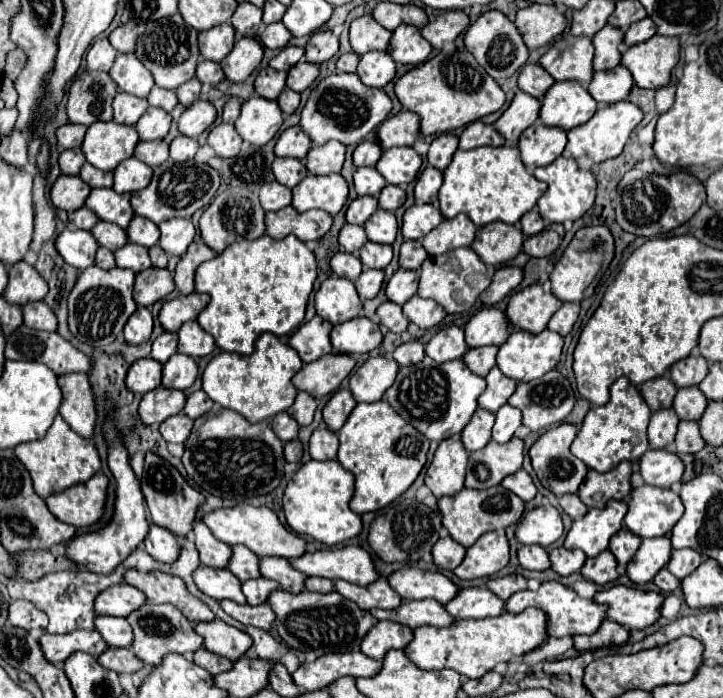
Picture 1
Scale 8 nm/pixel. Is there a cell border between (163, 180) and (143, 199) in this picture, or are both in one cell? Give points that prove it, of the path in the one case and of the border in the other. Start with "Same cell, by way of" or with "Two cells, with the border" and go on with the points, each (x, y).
Same cell, by way of (157, 205)

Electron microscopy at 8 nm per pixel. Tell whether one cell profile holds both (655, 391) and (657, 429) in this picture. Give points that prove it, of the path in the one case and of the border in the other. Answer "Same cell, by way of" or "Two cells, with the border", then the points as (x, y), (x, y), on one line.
Two cells, with the border (651, 413), (657, 412), (658, 410), (664, 408), (672, 407)

